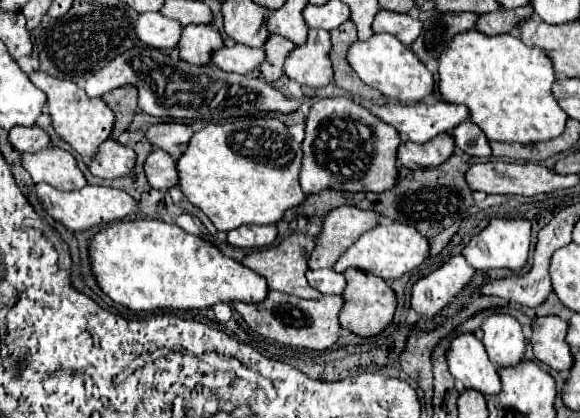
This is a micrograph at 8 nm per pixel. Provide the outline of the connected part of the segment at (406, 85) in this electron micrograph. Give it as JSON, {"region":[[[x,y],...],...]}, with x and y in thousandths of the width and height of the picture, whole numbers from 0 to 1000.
{"region":[[[657,79],[640,84],[629,98],[612,98],[598,117],[598,151],[605,165],[643,213],[657,218],[667,237],[688,242],[688,246],[716,246],[729,242],[747,218],[747,179],[743,170],[726,156],[726,146],[705,122],[702,108],[684,98],[678,84]]]}

